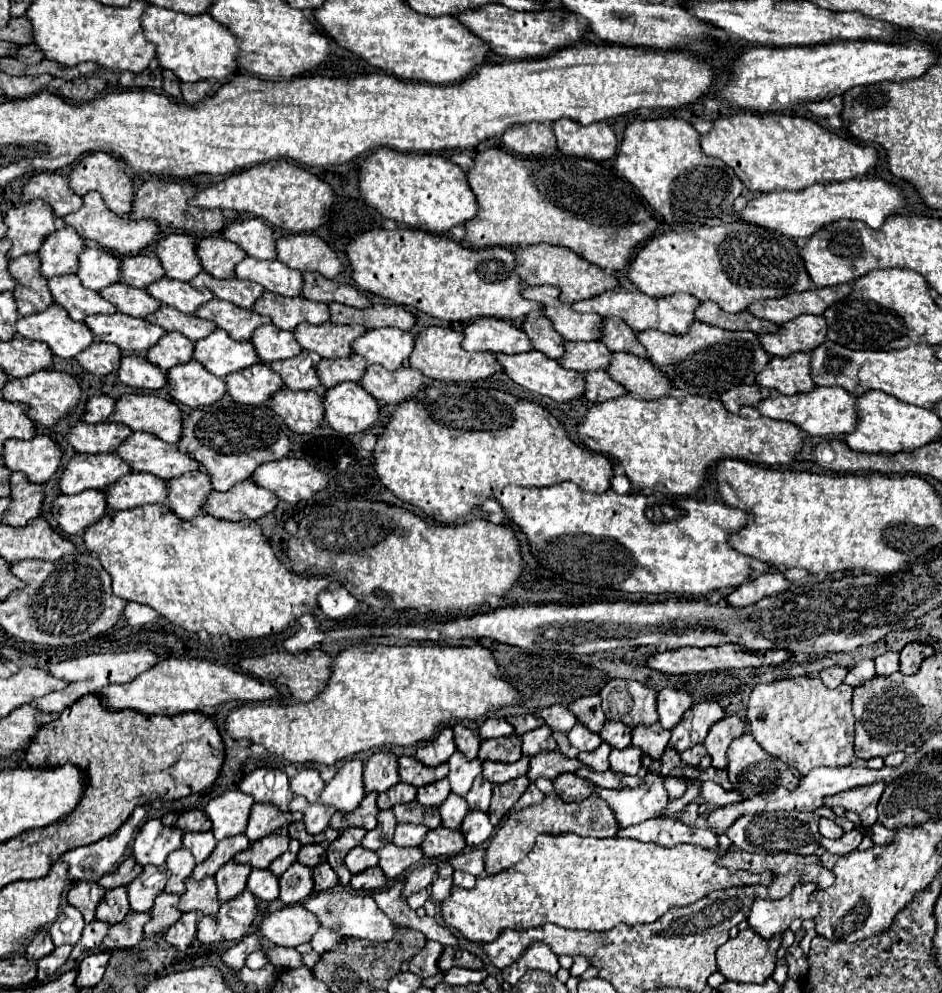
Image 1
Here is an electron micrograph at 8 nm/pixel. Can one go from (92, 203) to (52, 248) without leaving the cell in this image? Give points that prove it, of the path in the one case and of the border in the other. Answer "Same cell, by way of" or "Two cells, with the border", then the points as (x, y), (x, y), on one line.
Two cells, with the border (63, 224), (71, 225), (71, 227), (74, 227), (77, 230), (77, 233), (80, 233), (81, 237), (84, 237), (86, 240)

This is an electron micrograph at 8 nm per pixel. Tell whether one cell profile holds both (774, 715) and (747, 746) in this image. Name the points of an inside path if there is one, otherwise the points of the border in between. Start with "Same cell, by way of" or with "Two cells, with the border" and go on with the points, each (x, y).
Two cells, with the border (751, 734), (759, 745), (764, 746), (769, 755), (779, 757), (781, 761), (784, 761), (802, 776)

